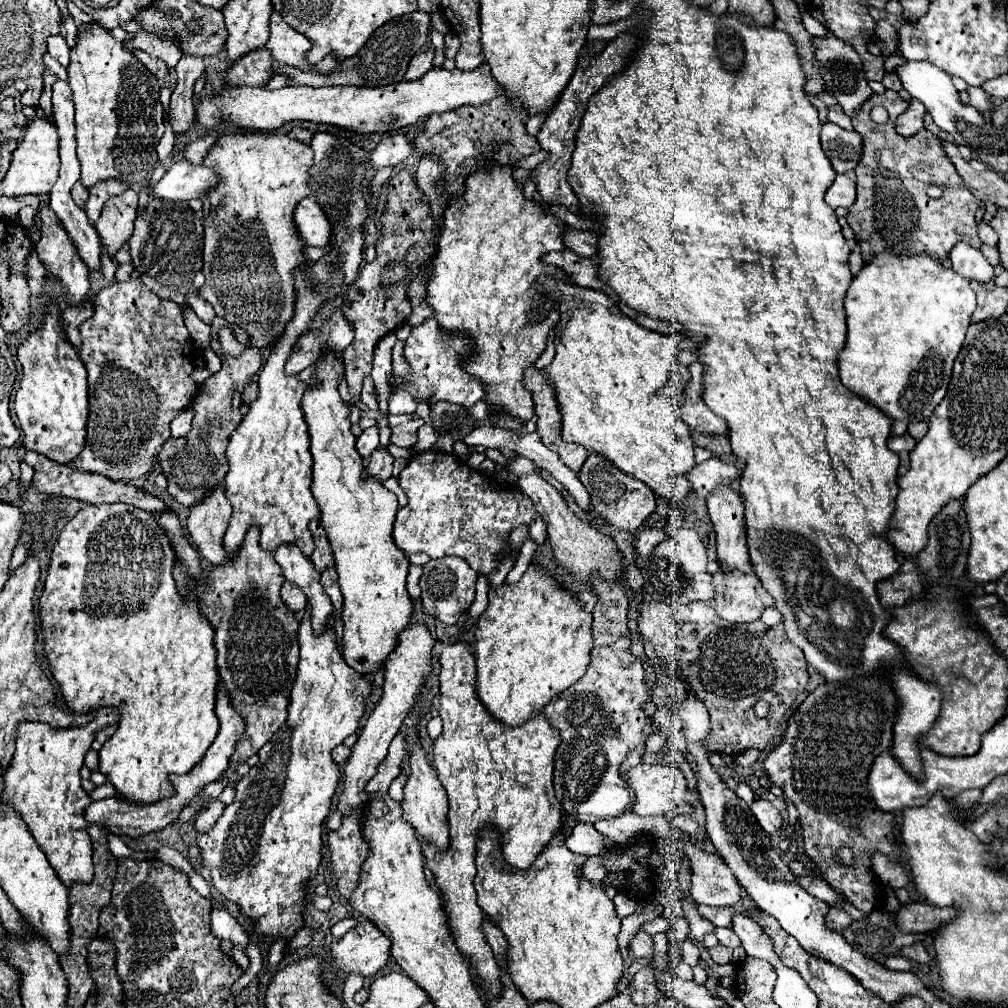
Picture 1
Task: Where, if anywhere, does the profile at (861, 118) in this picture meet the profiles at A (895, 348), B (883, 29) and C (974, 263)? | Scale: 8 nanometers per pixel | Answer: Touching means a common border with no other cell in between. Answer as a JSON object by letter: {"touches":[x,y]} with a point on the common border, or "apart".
{"A":{"touches":[907,257]},"B":"apart","C":{"touches":[960,242]}}

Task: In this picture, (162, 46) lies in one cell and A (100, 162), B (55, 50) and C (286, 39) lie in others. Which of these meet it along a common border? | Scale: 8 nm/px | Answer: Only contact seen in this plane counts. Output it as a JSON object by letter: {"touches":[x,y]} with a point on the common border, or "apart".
{"A":{"touches":[126,48]},"B":"apart","C":"apart"}

